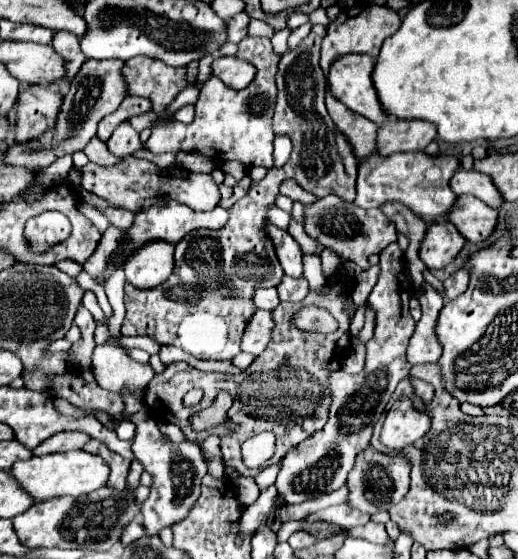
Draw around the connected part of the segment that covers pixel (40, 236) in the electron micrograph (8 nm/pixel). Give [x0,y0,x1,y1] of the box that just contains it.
[24,212,70,254]

